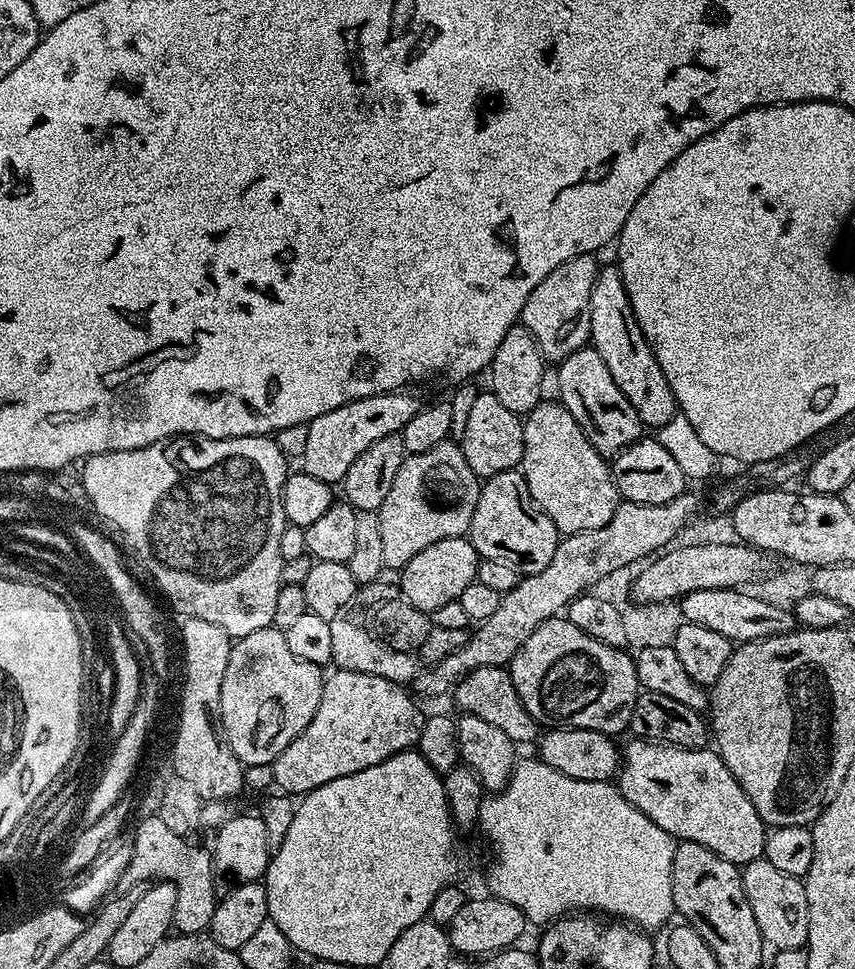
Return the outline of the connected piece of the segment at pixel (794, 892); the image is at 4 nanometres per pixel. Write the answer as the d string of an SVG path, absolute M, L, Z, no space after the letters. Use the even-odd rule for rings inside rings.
M763 858L743 865L742 875L746 898L750 902L750 910L754 910L754 922L758 922L758 930L765 945L772 947L773 944L773 949L781 952L803 949L808 943L810 926L803 879L777 870L770 861Z

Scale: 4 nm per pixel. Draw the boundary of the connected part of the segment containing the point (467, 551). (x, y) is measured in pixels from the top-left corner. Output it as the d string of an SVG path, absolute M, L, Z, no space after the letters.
M455 536L442 542L434 542L434 546L426 546L422 554L414 554L410 562L399 573L398 587L400 593L419 612L438 610L448 602L460 599L462 590L470 586L476 579L476 565L478 557L471 540L464 536Z

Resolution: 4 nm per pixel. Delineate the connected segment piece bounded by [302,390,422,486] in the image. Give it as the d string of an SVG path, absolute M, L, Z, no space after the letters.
M412 390L374 394L370 398L358 398L338 406L338 410L330 410L330 414L322 414L309 420L306 434L306 454L302 458L302 470L314 478L333 486L343 481L346 470L354 463L354 458L366 450L366 446L374 446L381 438L397 435L418 414L422 401Z

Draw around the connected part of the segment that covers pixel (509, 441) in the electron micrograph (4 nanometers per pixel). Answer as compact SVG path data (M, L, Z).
M480 390L474 398L474 406L470 406L466 430L458 437L458 443L476 476L487 478L511 472L521 467L524 458L524 421L517 413L506 410L493 392Z

